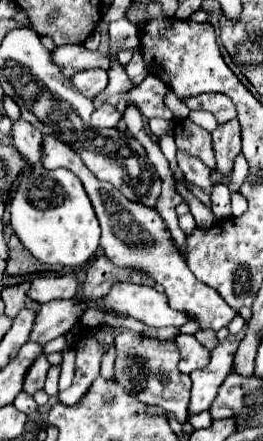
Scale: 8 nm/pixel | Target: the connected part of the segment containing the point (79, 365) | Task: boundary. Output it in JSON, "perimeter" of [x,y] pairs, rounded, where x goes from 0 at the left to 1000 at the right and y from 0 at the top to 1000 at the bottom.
{"perimeter":[[[384,744],[376,762],[354,766],[354,748],[323,748],[300,762],[300,789],[293,789],[293,812],[285,812],[285,857],[278,871],[224,889],[224,907],[247,916],[293,916],[293,907],[323,893],[323,880],[376,853],[376,821],[384,807],[437,766],[430,744]]]}

